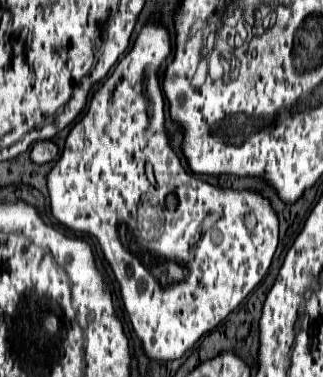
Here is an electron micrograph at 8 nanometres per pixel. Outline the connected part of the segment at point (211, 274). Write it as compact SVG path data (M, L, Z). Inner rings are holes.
M151 17L141 29L131 53L117 63L101 89L95 91L87 113L71 129L61 157L47 175L53 217L65 227L93 235L99 241L105 259L121 285L123 305L133 331L141 339L145 353L163 361L181 357L203 333L215 329L253 291L265 277L279 239L279 221L267 199L257 193L221 189L195 179L193 173L187 173L181 167L179 157L169 147L163 113L165 103L157 79L157 69L169 53L169 33L157 23L157 17ZM147 159L153 163L155 183L145 175ZM169 193L179 197L179 205L173 211L165 209L163 229L161 205L165 205Z

